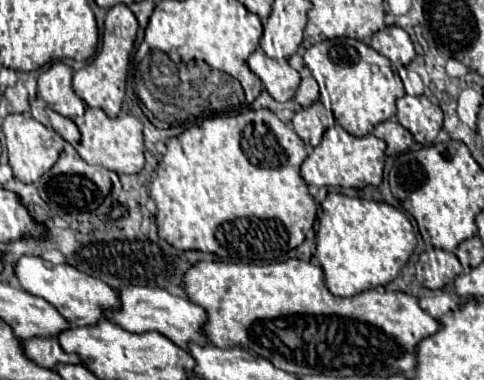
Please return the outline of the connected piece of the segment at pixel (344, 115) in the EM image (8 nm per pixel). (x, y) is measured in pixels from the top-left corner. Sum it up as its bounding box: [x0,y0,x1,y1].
[303,37,405,137]

